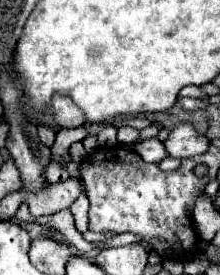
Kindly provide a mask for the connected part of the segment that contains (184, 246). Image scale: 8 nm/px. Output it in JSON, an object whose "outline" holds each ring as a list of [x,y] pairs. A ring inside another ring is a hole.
{"outline":[[[125,146],[101,148],[83,162],[81,182],[89,198],[89,230],[93,232],[133,232],[143,238],[163,238],[179,256],[191,254],[197,234],[189,210],[197,198],[195,166],[181,166],[175,172],[163,172],[159,164],[145,162],[135,150]]]}

